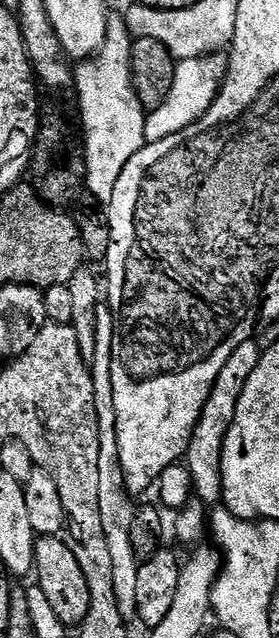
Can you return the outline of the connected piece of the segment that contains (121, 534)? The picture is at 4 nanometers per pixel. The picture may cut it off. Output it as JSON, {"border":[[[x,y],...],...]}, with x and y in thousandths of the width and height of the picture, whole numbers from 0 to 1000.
{"border":[[[362,476],[341,495],[341,558],[312,571],[319,588],[341,602],[341,646],[355,650],[355,809],[369,820],[369,834],[384,839],[384,859],[398,865],[412,934],[427,940],[427,959],[448,970],[477,972],[491,967],[484,926],[498,903],[498,876],[484,871],[484,859],[470,859],[470,815],[484,787],[448,765],[448,748],[430,732],[419,696],[412,614],[398,602],[398,564],[409,547],[405,492],[387,478]]]}

